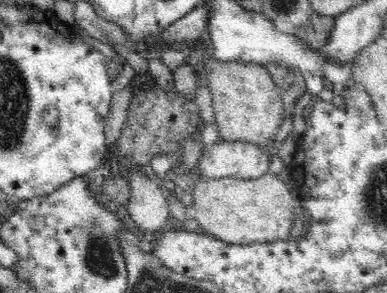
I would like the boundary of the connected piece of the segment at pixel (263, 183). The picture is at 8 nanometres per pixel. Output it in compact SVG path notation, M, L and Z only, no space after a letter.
M265 174L254 180L235 177L196 177L193 186L194 216L204 232L229 244L249 245L285 241L296 219L298 201L293 190L277 176Z

